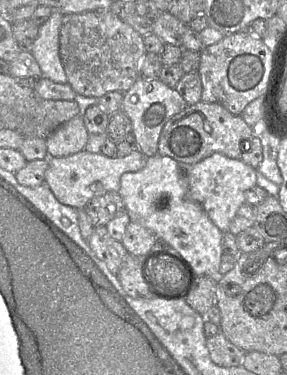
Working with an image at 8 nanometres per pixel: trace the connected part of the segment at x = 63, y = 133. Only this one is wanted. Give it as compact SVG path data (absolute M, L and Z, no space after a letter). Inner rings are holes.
M82 116L74 117L47 137L48 158L66 157L83 151L89 136Z

